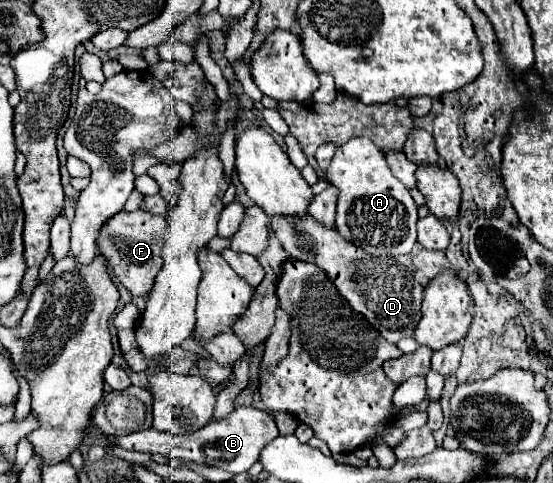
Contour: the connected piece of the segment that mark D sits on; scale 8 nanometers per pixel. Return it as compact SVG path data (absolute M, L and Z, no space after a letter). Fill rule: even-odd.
M272 215L272 231L278 235L278 241L290 259L306 261L322 269L350 307L362 313L388 343L398 343L404 337L412 337L420 319L422 285L414 281L410 267L398 263L394 257L374 257L360 247L354 247L342 239L334 227L318 223L312 215Z

